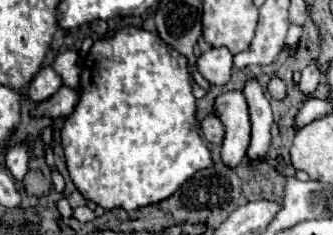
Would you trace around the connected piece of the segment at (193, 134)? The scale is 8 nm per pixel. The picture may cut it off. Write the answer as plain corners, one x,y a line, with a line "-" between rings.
127,25
127,27
119,29
113,37
95,41
93,47
91,47
91,51
89,51
89,55
85,57
83,73
81,73
81,85
79,85
79,103
77,103
75,111
67,117
65,127
61,131
61,145
63,145
63,151
65,151
65,161
67,161
67,169
69,169
71,181
75,183
77,191
85,199
101,205
103,209
123,207
125,211
133,211
133,209
139,209
139,207
145,207
145,205
159,203
159,201
171,197
197,171
213,167
211,151
203,143
201,133
195,127
195,123
197,123
197,99
195,99
193,87
191,87
191,75
189,75
189,69
187,69
187,57
179,55
176,50
165,44
165,41
162,41
159,35
155,35
151,31
145,31
141,27

